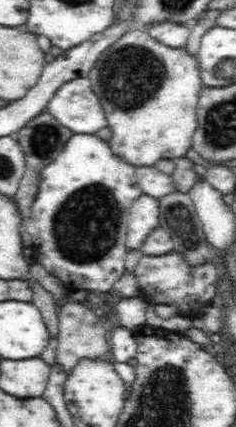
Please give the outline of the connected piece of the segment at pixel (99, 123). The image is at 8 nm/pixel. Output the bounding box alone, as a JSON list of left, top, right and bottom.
[46,77,108,134]

